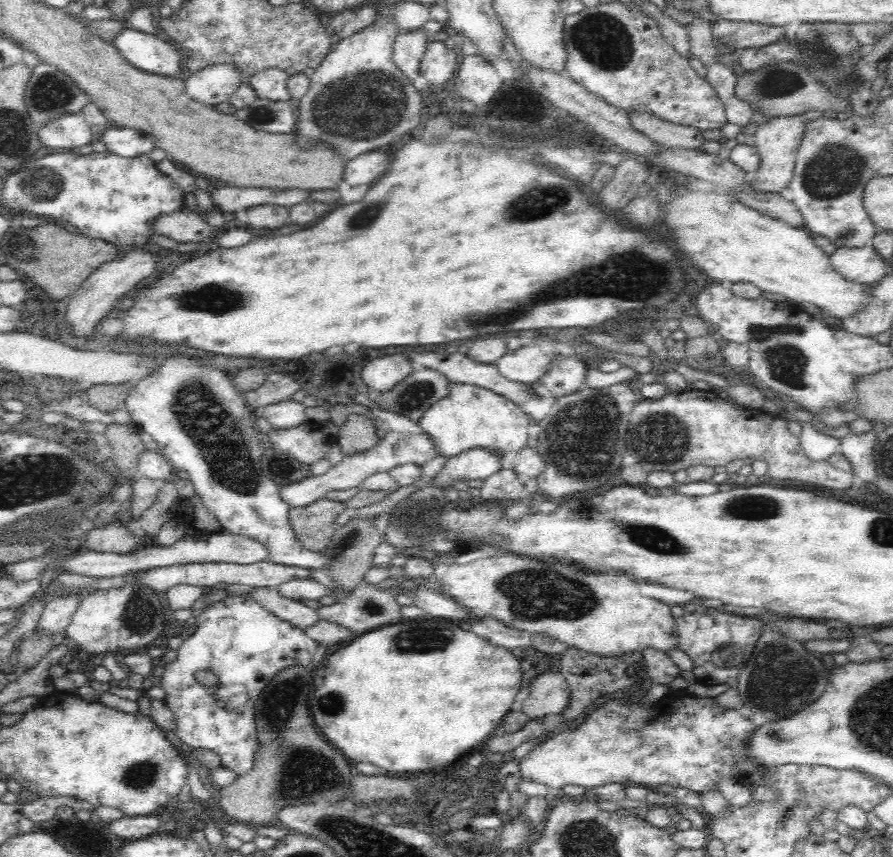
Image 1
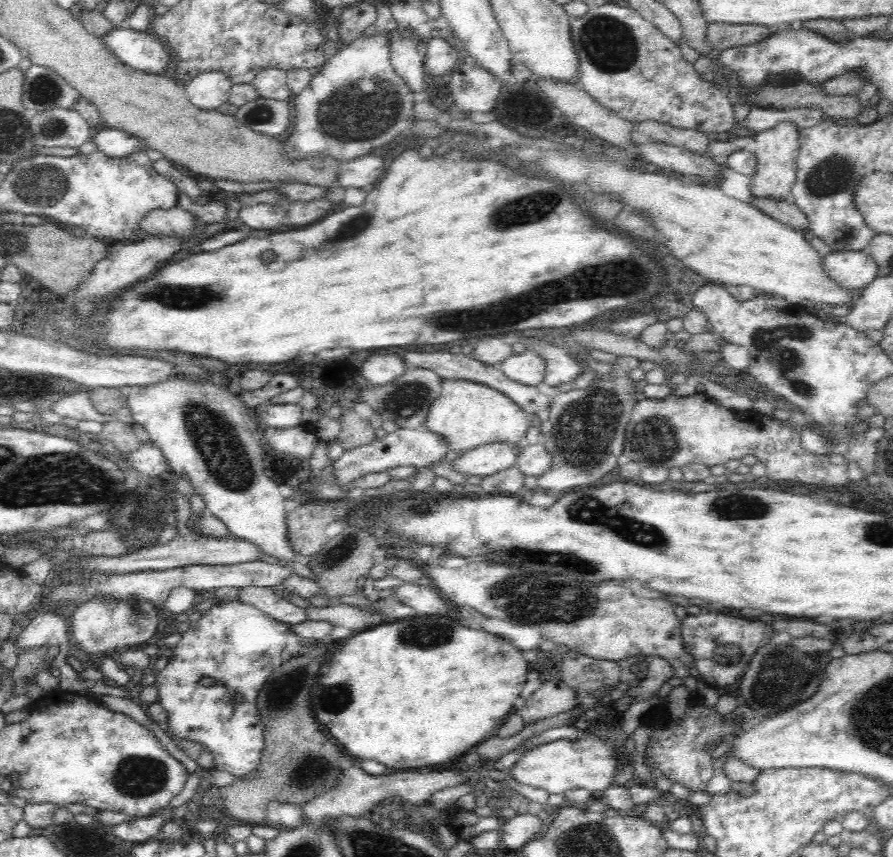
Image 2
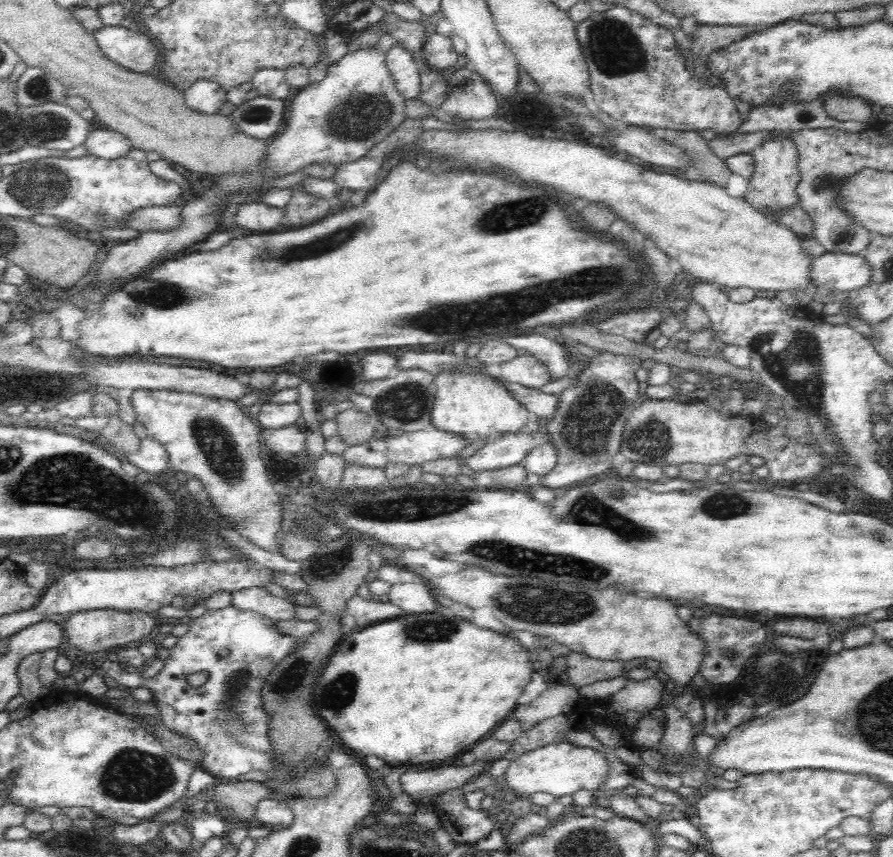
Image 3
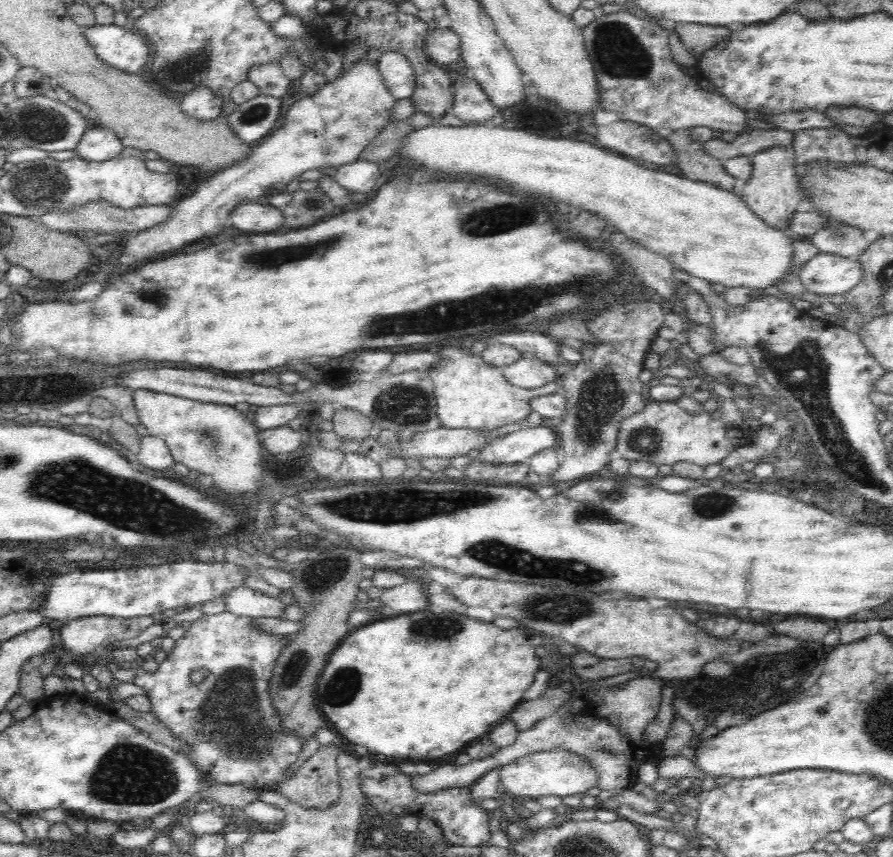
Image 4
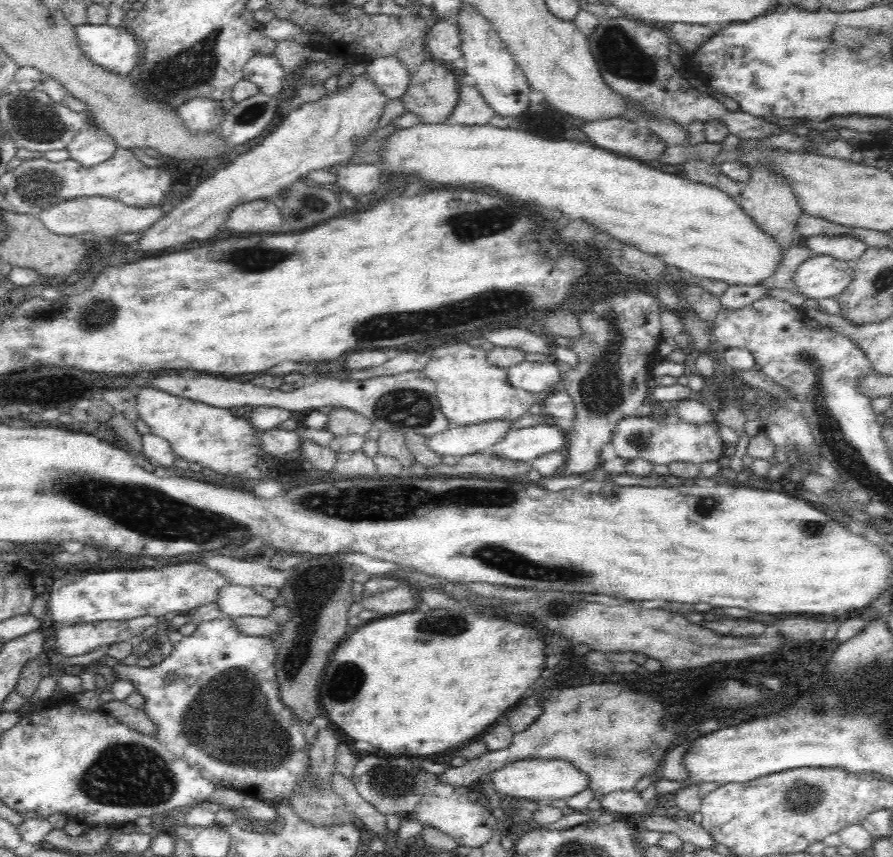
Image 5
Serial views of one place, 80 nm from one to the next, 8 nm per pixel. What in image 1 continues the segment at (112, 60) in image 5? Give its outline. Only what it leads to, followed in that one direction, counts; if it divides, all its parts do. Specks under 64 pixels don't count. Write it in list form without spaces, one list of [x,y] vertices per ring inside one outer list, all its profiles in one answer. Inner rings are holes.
[[[123,28],[112,45],[126,62],[144,72],[166,77],[180,77],[182,57],[177,47],[156,34]]]

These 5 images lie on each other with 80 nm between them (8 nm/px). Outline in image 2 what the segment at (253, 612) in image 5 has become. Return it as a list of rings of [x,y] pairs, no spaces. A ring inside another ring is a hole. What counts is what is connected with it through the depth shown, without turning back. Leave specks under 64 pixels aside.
[[[249,586],[238,589],[236,598],[242,604],[248,604],[266,615],[286,625],[301,624],[309,621],[306,611],[280,597],[273,588]]]

